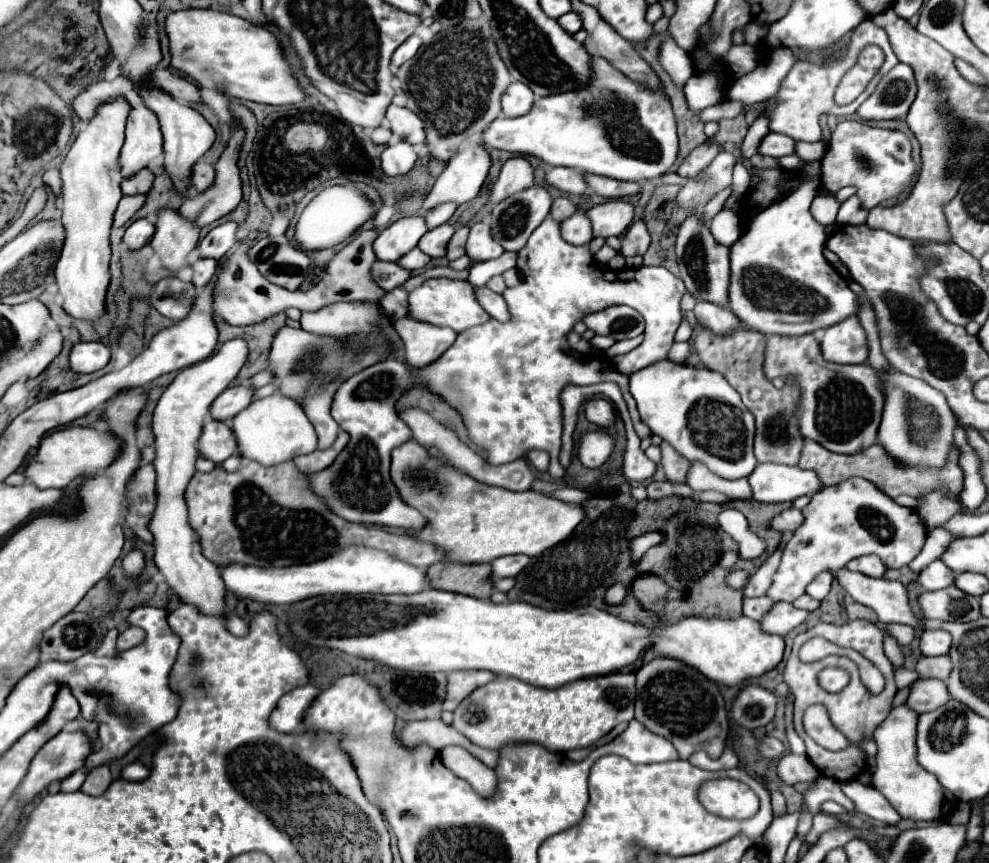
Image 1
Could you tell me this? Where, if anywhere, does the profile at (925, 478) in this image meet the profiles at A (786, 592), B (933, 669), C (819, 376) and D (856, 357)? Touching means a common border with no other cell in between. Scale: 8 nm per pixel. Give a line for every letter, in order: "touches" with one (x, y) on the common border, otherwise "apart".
A: touches (865, 479)
B: apart
C: touches (837, 452)
D: apart

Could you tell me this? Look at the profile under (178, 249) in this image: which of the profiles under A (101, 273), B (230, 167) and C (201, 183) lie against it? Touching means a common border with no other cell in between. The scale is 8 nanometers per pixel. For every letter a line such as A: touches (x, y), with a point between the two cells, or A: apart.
A: apart
B: touches (188, 218)
C: apart

